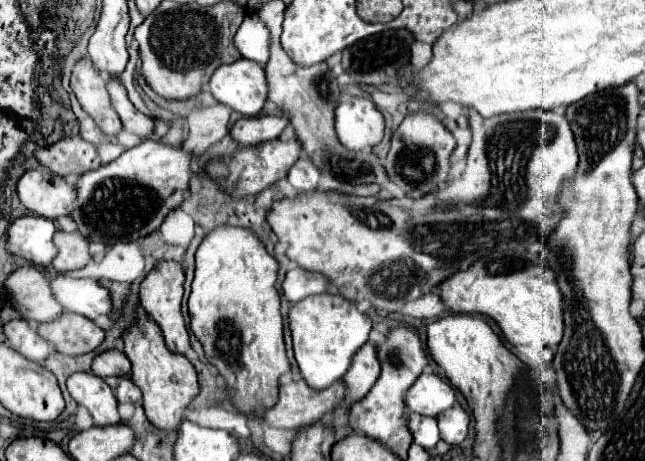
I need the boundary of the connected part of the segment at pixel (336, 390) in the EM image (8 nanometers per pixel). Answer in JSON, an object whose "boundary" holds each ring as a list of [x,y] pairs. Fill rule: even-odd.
{"boundary":[[[304,381],[280,385],[278,403],[266,409],[262,421],[270,427],[298,431],[302,425],[312,425],[328,417],[342,397],[344,383],[334,383],[324,391],[312,391]]]}

